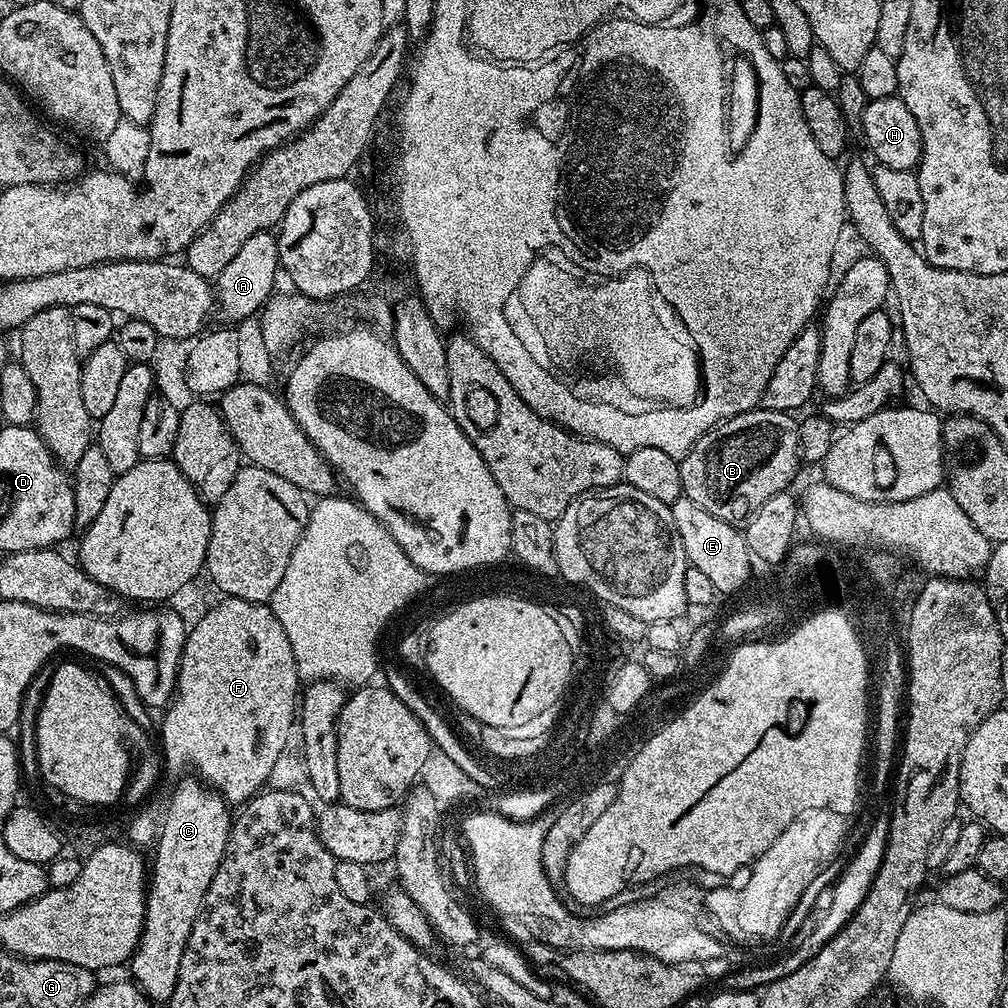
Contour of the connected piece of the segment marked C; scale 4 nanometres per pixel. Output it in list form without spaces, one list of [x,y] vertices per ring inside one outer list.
[[[194,778],[182,781],[173,790],[172,797],[168,800],[168,809],[160,820],[160,828],[158,824],[158,831],[154,836],[156,861],[153,864],[151,861],[150,864],[150,895],[144,907],[144,932],[140,935],[140,945],[133,952],[130,961],[131,979],[153,1002],[167,1002],[174,994],[174,986],[178,982],[178,966],[182,966],[182,950],[186,950],[190,930],[194,930],[194,922],[202,910],[206,890],[210,890],[210,882],[226,854],[228,835],[233,822],[228,811],[229,805],[219,792]]]

